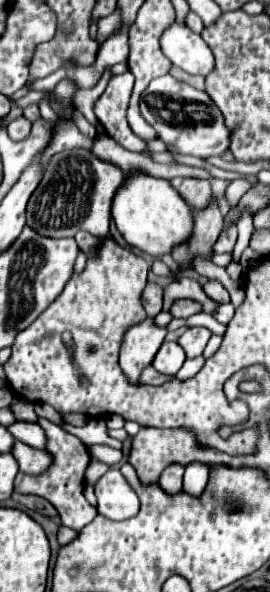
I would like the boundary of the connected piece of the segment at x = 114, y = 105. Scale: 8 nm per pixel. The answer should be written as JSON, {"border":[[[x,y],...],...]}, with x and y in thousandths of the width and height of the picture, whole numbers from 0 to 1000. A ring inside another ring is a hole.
{"border":[[[481,120],[452,127],[422,127],[393,154],[356,171],[348,191],[378,208],[378,215],[393,218],[393,225],[437,245],[467,248],[474,255],[526,258],[526,255],[548,255],[541,242],[519,231],[504,231],[467,208],[467,181],[489,157],[489,144],[496,144],[496,127],[481,127]]]}

